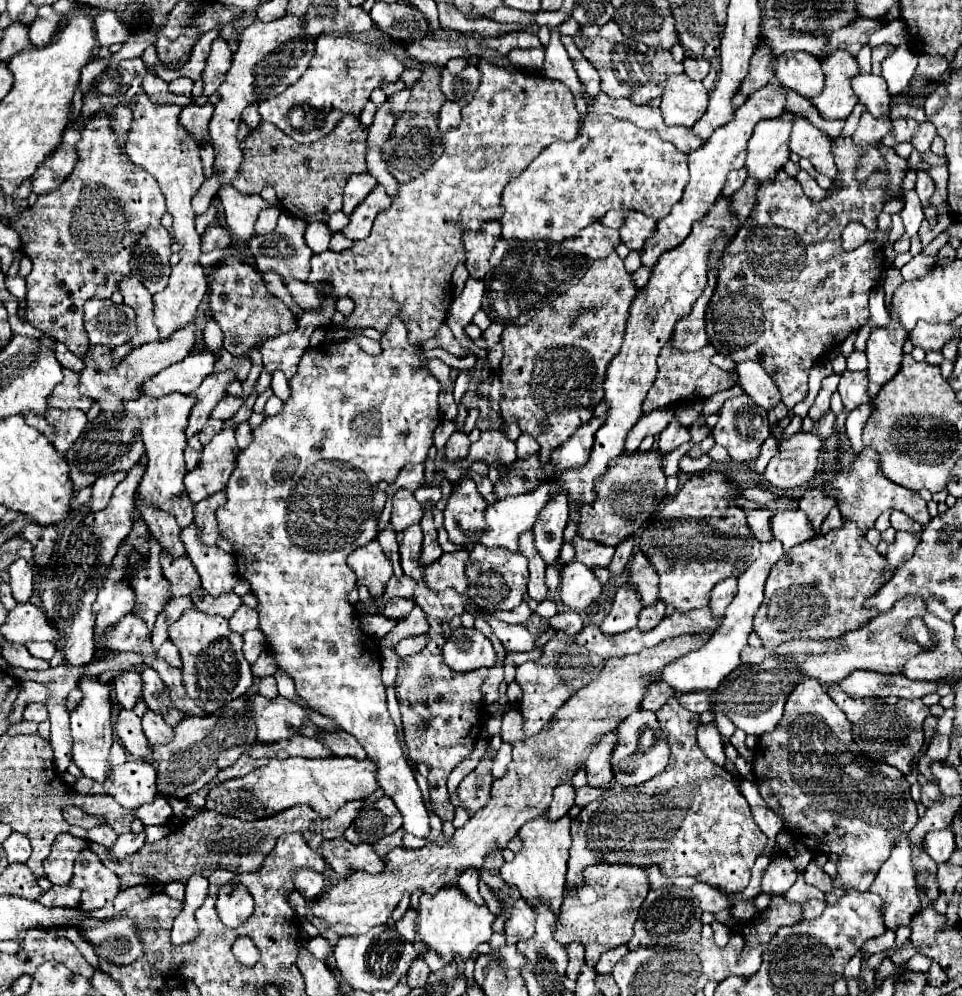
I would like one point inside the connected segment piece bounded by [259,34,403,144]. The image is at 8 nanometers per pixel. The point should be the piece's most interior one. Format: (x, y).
(343, 72)

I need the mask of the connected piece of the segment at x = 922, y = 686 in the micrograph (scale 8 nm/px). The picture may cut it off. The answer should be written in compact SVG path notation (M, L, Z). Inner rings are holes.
M855 670L855 674L849 674L847 680L833 684L831 688L843 690L851 698L923 698L929 692L935 692L939 688L939 682L919 682L919 680L907 680L903 674L875 674L865 670Z

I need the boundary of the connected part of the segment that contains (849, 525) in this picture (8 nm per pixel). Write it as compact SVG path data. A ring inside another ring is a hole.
M845 522L843 528L795 546L781 556L765 582L765 598L755 614L753 630L763 646L805 638L839 638L877 616L863 602L885 584L883 568L885 556L861 538L855 522Z

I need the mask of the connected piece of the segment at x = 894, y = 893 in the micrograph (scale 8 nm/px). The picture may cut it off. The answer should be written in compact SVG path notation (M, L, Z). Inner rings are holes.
M907 836L899 838L889 860L881 866L881 870L877 872L875 882L871 884L869 890L883 898L881 914L883 914L883 922L889 930L897 930L899 926L911 924L911 918L921 910L921 898L917 894L917 888L915 888L915 874L913 874L913 866L911 866L911 846L909 846Z

